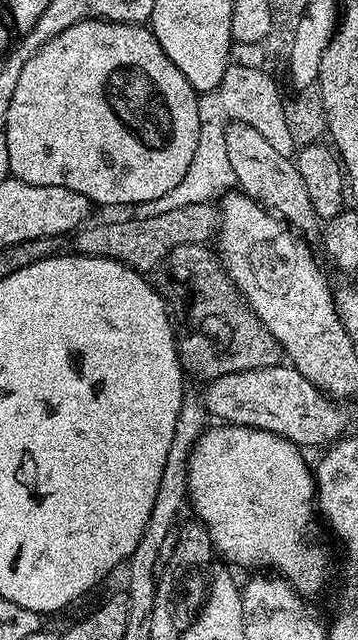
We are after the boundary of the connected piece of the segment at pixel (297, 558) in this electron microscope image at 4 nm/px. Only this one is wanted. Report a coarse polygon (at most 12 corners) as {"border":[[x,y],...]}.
{"border":[[210,425],[188,507],[227,564],[330,579],[297,443]]}

